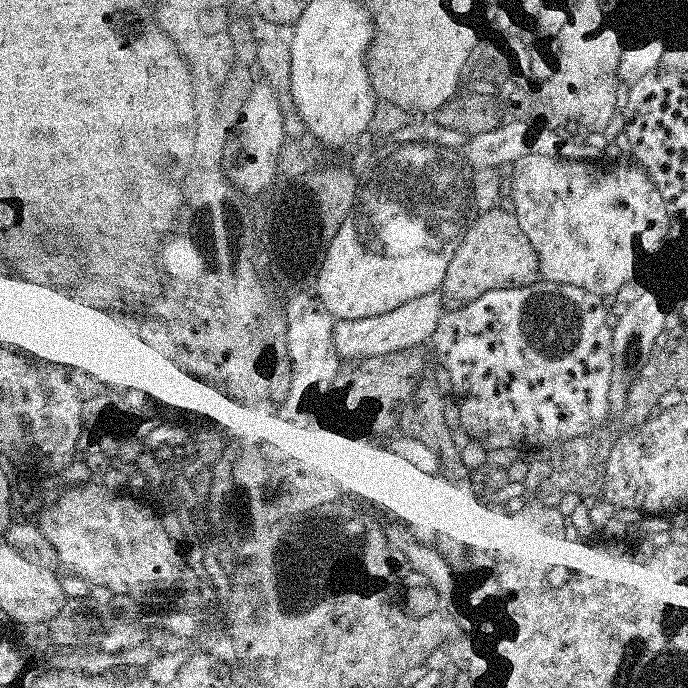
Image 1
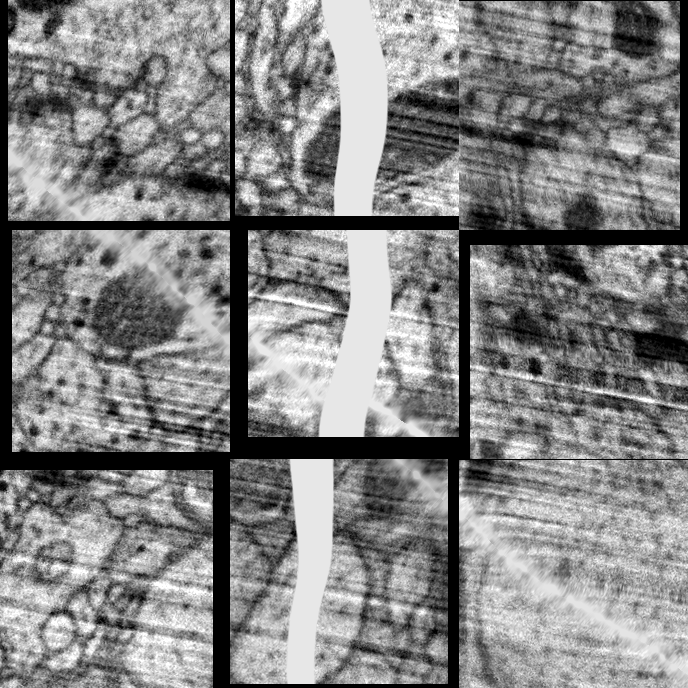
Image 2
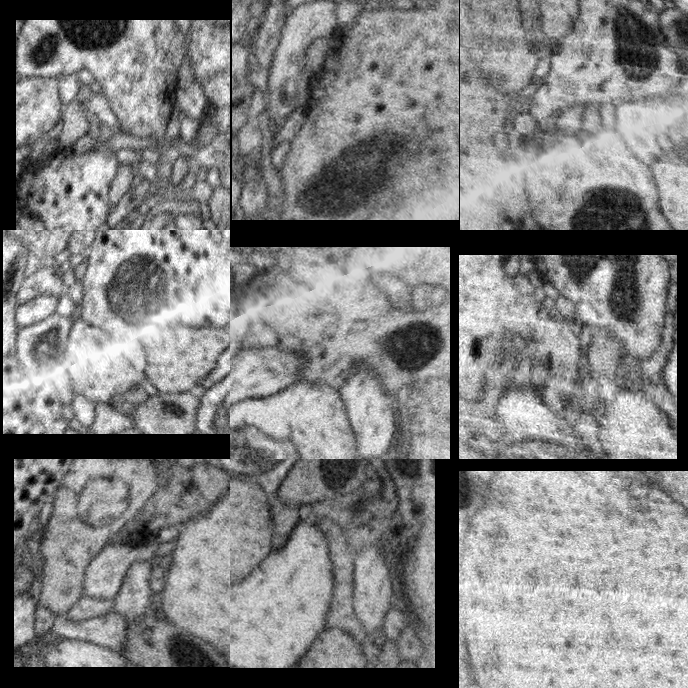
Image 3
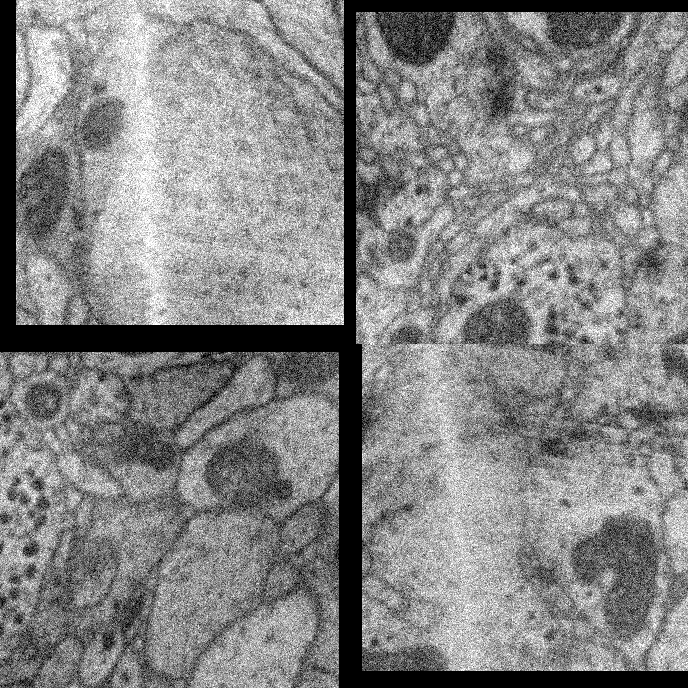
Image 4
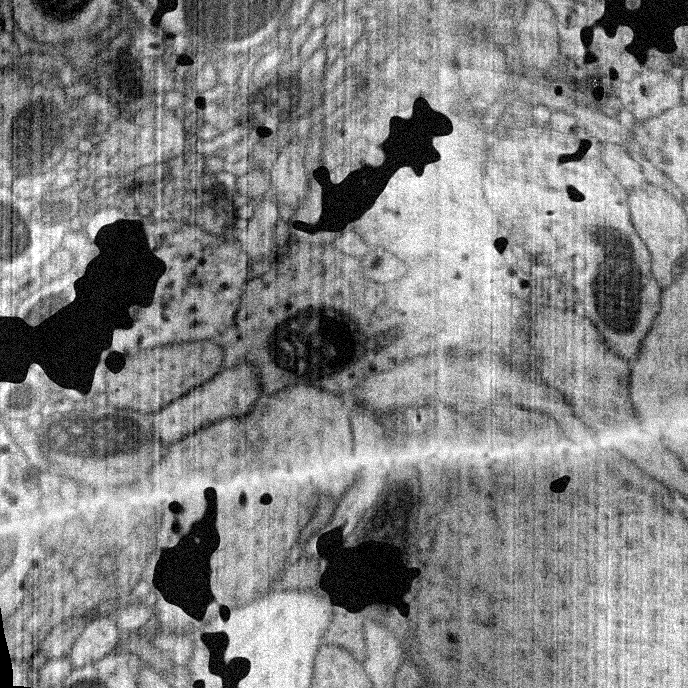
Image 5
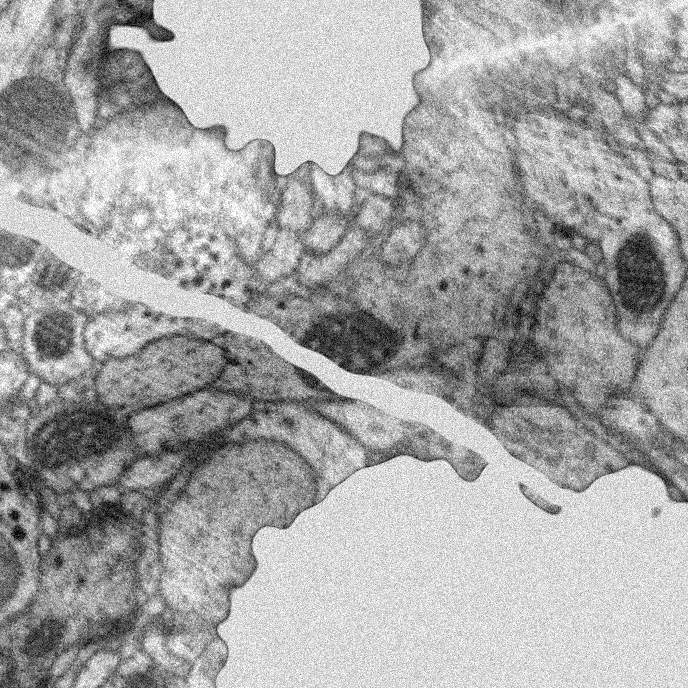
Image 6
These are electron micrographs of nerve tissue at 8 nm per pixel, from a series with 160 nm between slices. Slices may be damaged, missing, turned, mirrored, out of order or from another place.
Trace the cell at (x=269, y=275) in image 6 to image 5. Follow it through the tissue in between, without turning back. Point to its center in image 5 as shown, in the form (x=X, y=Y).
(x=258, y=242)

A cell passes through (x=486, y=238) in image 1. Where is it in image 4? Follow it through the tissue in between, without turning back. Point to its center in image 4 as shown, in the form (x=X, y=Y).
(x=163, y=402)

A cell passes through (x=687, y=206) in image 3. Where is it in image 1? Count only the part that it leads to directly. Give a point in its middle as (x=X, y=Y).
(x=27, y=595)

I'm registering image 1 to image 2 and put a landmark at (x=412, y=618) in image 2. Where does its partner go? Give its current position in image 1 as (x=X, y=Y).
(x=251, y=60)

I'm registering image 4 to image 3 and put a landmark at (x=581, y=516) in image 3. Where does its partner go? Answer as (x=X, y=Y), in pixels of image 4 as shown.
(x=256, y=120)

